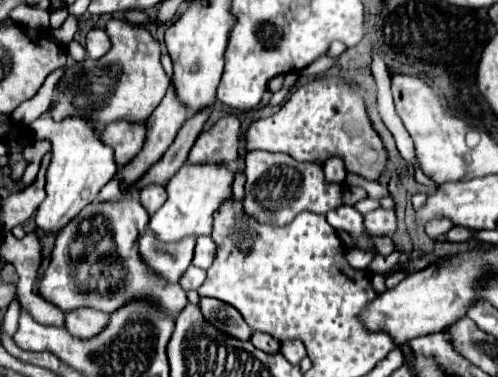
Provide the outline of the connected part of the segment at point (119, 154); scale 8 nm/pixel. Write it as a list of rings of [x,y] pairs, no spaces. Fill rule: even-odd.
[[[126,119],[112,121],[104,129],[104,139],[106,143],[110,143],[110,147],[114,147],[116,163],[126,165],[142,151],[146,143],[146,121],[136,123],[130,123]]]

